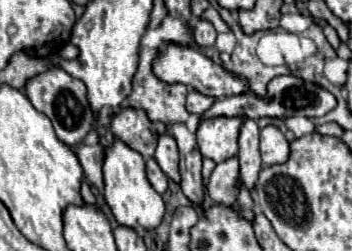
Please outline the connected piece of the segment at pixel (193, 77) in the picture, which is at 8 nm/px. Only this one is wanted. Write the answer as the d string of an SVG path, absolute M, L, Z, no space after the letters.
M167 45L163 51L159 51L153 63L153 71L165 83L183 83L209 97L229 97L229 95L251 93L249 83L245 83L245 79L241 79L239 75L233 75L231 71L225 71L221 65L213 63L209 57L205 57L197 49L183 47L183 45Z

